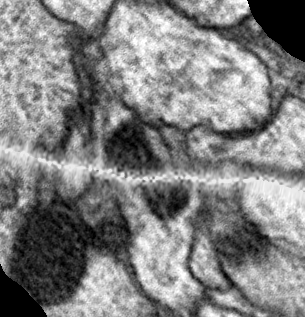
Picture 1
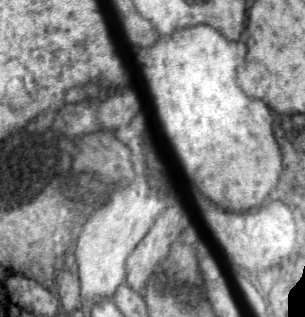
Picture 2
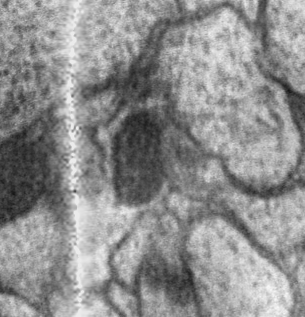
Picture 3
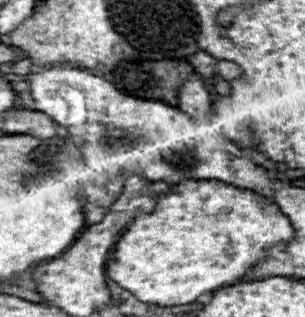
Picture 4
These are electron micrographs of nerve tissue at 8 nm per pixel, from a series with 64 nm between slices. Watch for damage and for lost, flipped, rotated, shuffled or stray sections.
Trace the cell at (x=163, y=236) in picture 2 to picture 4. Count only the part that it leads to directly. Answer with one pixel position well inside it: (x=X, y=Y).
(x=16, y=122)

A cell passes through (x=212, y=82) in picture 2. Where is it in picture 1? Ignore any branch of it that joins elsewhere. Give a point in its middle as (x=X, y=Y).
(x=156, y=59)

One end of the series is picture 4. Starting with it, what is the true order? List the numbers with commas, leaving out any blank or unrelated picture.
4, 1, 3, 2

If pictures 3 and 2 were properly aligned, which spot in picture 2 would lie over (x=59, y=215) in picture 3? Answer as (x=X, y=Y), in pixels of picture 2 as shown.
(x=74, y=197)

